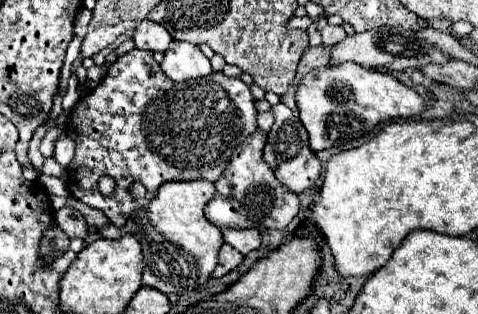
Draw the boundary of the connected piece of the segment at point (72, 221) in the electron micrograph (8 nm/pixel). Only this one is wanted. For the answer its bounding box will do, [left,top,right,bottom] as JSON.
[56,208,86,238]

